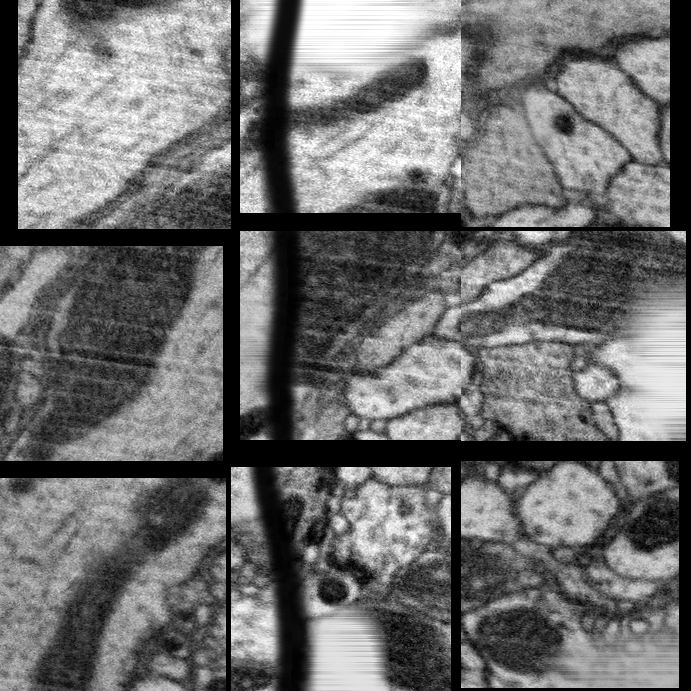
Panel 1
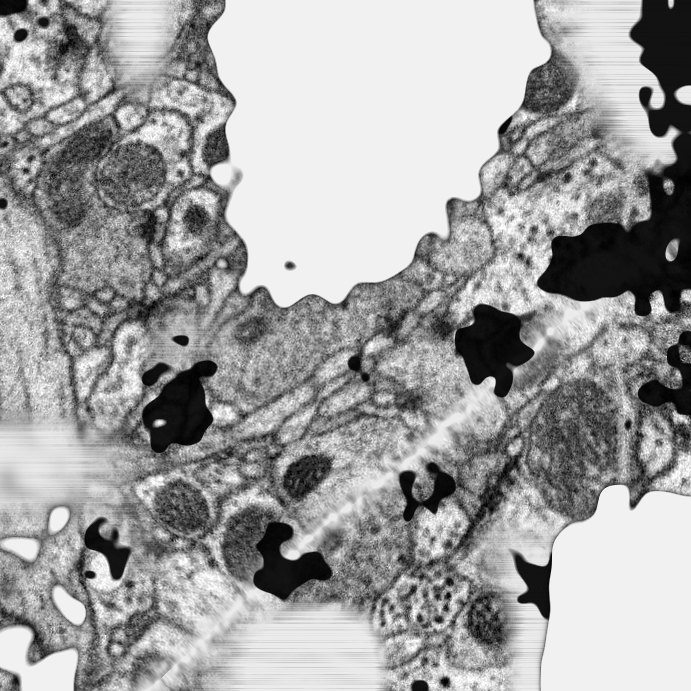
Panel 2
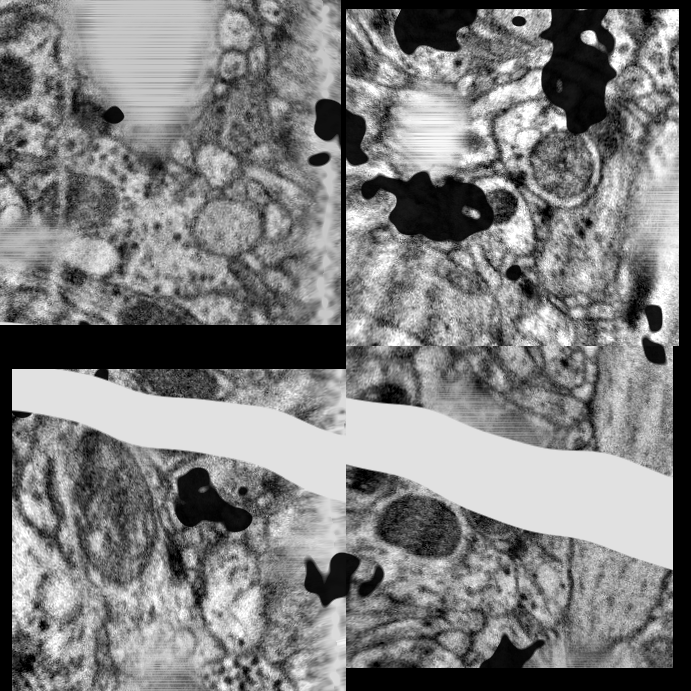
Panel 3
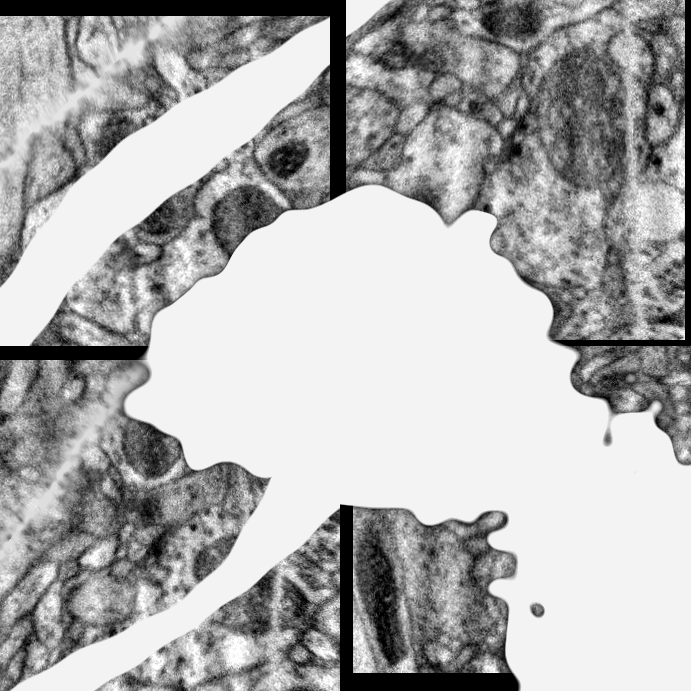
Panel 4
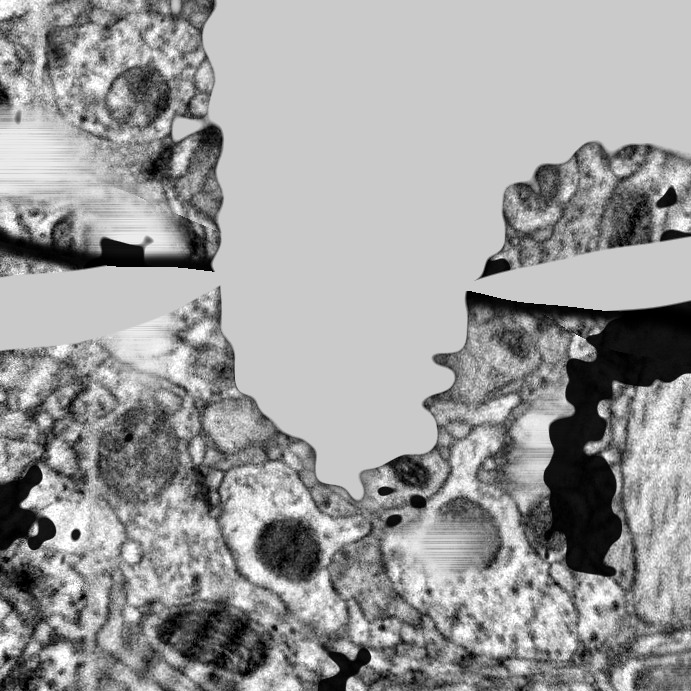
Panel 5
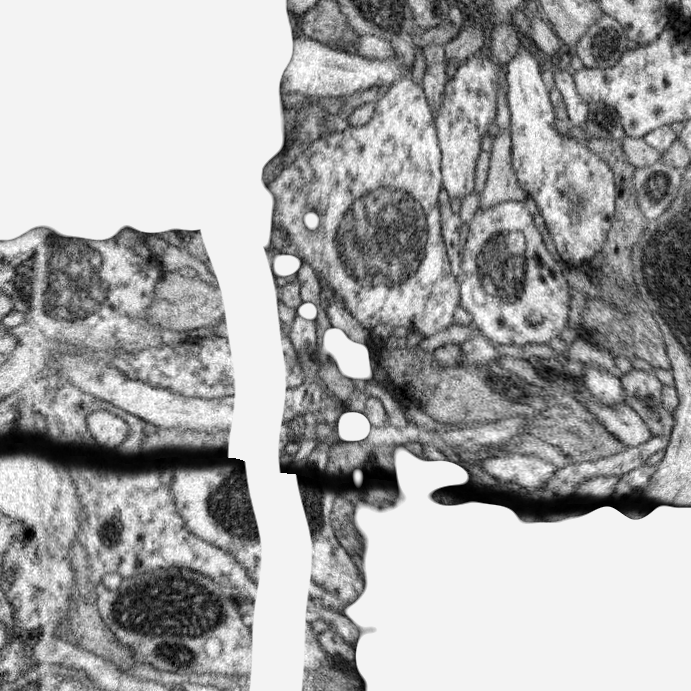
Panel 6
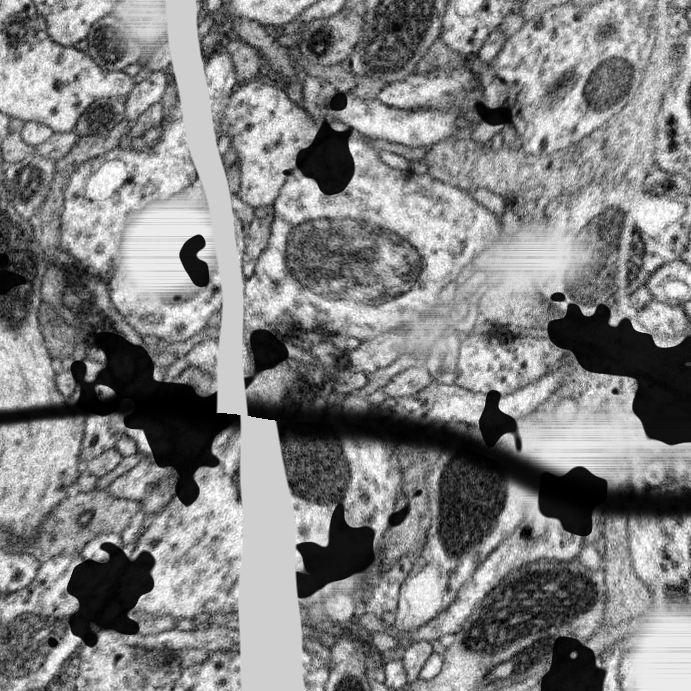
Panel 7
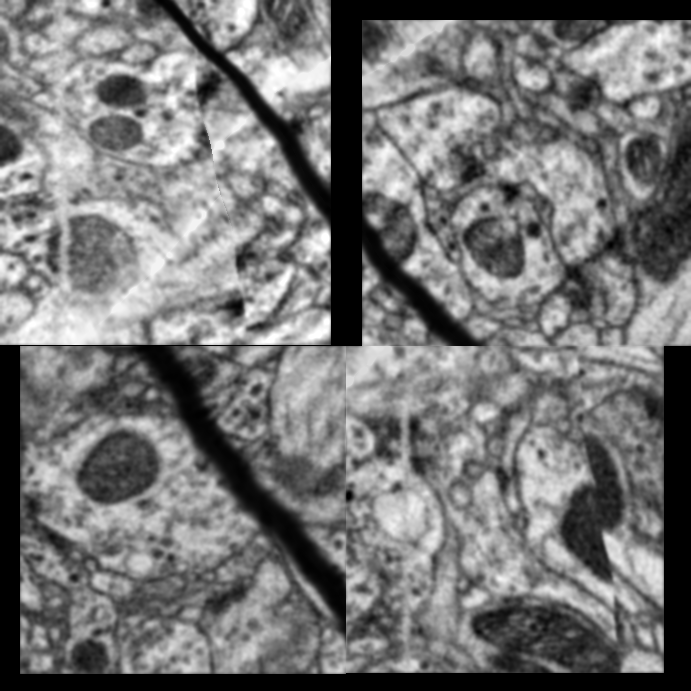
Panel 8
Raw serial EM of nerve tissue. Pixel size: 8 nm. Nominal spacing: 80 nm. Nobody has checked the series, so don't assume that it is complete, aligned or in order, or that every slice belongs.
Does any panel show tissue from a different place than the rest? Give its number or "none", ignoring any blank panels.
1

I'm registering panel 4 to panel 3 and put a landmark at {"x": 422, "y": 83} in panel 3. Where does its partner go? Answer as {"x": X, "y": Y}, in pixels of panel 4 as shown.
{"x": 615, "y": 367}

